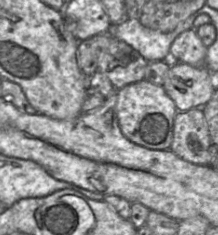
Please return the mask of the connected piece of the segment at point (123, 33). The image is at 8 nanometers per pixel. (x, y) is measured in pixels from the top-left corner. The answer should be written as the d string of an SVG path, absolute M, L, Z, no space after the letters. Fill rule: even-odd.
M129 17L114 25L111 34L138 51L148 62L171 60L170 47L178 36L175 29L167 33L159 32Z

